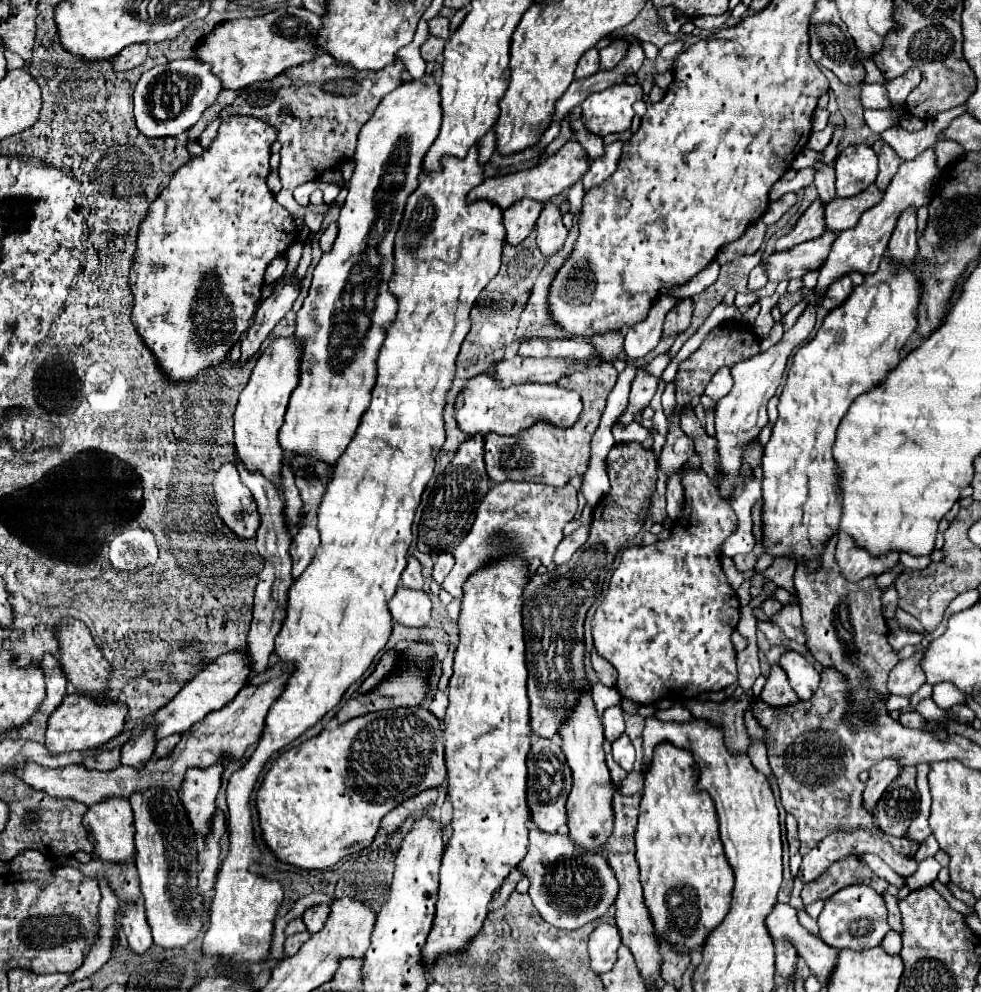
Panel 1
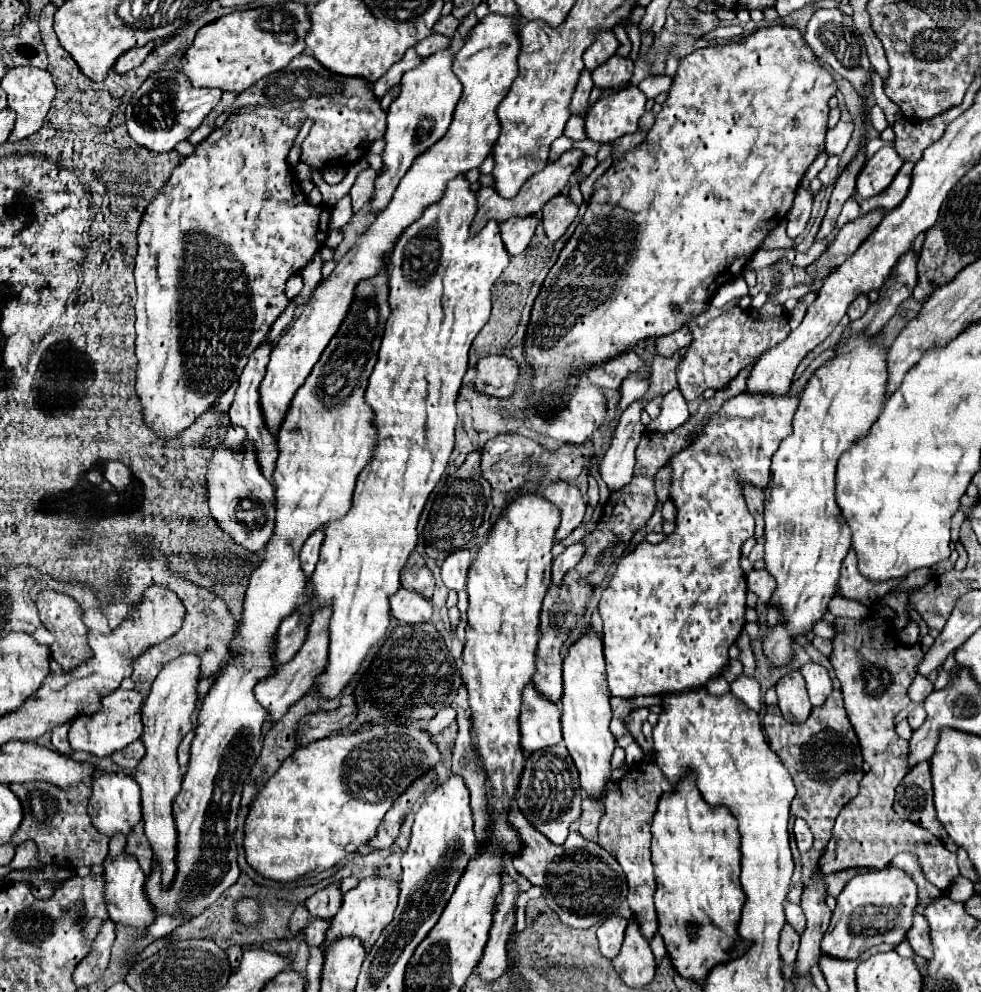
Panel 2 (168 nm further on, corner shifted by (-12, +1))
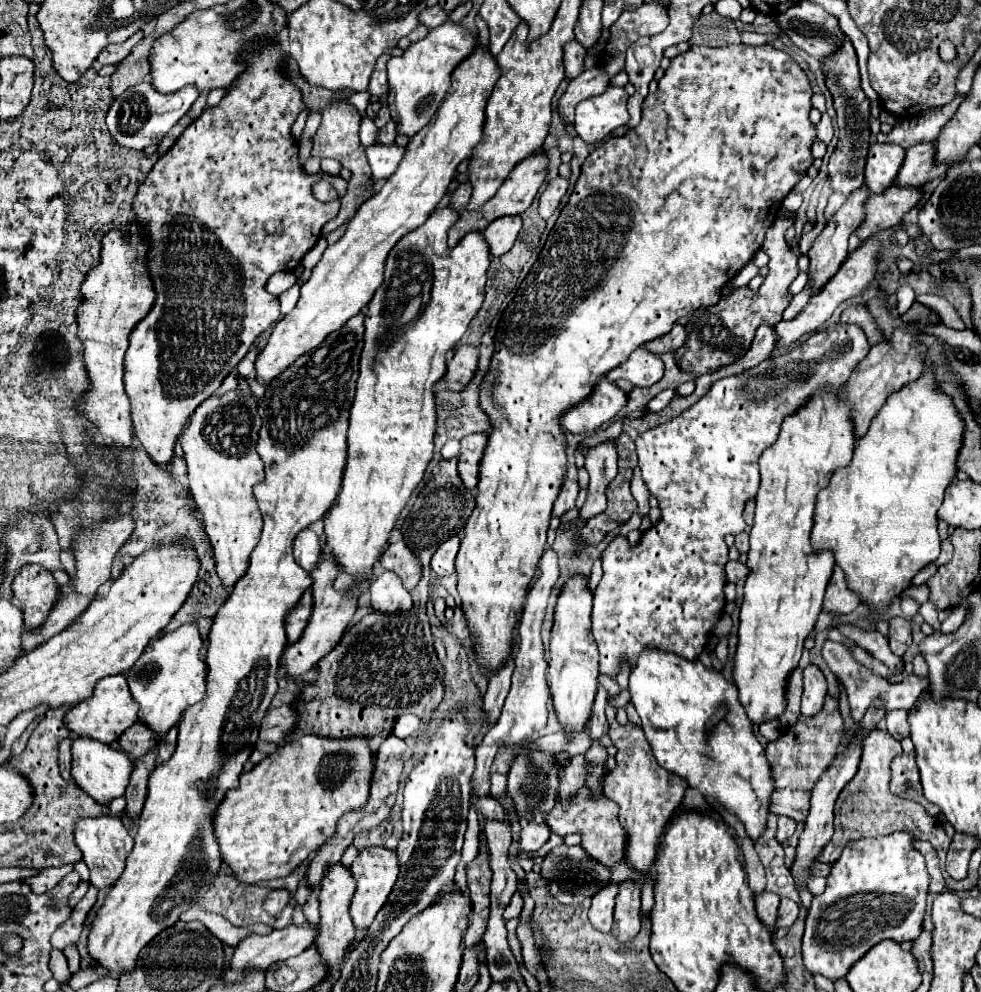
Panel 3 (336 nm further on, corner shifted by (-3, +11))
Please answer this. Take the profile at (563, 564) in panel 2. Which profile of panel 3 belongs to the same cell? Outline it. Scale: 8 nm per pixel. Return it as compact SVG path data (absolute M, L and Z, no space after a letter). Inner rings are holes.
M549 548L541 562L539 562L539 578L529 590L529 596L523 604L523 614L519 622L519 642L517 642L517 652L515 652L515 670L513 670L513 682L509 696L505 700L503 712L497 720L497 724L487 732L483 742L479 744L475 758L477 758L477 768L473 772L473 784L477 796L489 796L489 766L491 760L497 752L499 746L503 744L525 744L531 740L533 734L543 732L547 726L547 700L551 696L549 686L547 686L547 660L543 658L543 642L541 642L541 624L543 624L543 614L547 608L547 600L551 594L551 588L555 586L559 578L559 564L557 564L557 552Z

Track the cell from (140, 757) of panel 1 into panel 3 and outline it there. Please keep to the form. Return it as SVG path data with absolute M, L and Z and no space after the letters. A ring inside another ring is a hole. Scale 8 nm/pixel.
M185 624L175 632L167 632L153 642L153 648L145 652L131 672L127 672L127 684L135 702L139 704L139 720L157 734L157 742L175 726L183 712L197 704L205 694L205 662L201 658L203 640L195 624Z

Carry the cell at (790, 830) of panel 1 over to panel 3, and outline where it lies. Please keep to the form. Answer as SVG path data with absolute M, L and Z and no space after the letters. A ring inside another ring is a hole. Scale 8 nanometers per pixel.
M779 816L779 828L777 828L777 840L783 844L783 842L787 842L791 836L793 836L793 832L795 832L795 820L791 820L791 818L787 818L787 816Z

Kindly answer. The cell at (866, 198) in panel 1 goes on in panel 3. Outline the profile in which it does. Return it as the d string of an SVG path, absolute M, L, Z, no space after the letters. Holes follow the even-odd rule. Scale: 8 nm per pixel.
M929 142L929 144L917 144L917 146L907 148L905 160L903 160L893 184L899 184L901 188L903 186L923 186L939 176L945 176L947 168L935 164L935 160L933 160L935 148L931 148L931 146L933 144Z

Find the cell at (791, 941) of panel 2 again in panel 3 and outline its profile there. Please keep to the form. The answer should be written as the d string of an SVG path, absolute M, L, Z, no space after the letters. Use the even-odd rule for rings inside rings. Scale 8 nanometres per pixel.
M763 892L761 896L755 898L755 908L759 920L771 930L773 938L777 936L777 908L779 908L779 896L773 892Z

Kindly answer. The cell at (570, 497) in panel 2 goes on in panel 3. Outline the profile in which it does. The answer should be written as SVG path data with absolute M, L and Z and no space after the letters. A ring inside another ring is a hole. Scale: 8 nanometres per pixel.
M565 480L563 486L561 486L561 492L559 492L559 498L557 498L555 506L553 506L553 516L561 518L567 510L571 510L571 508L575 506L577 492L579 492L577 482L573 482L573 480Z

